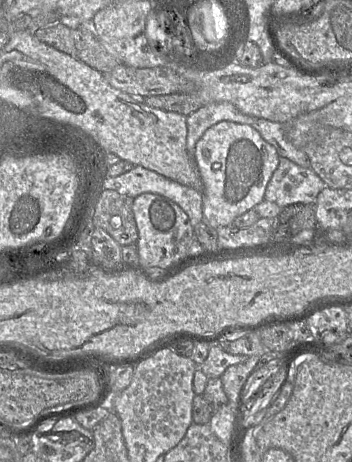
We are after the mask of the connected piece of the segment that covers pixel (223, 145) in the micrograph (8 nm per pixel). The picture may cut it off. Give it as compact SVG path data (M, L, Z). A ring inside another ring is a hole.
M221 121L208 128L198 140L195 163L203 182L203 221L217 229L231 225L233 220L264 200L265 190L279 165L280 156L252 126Z

